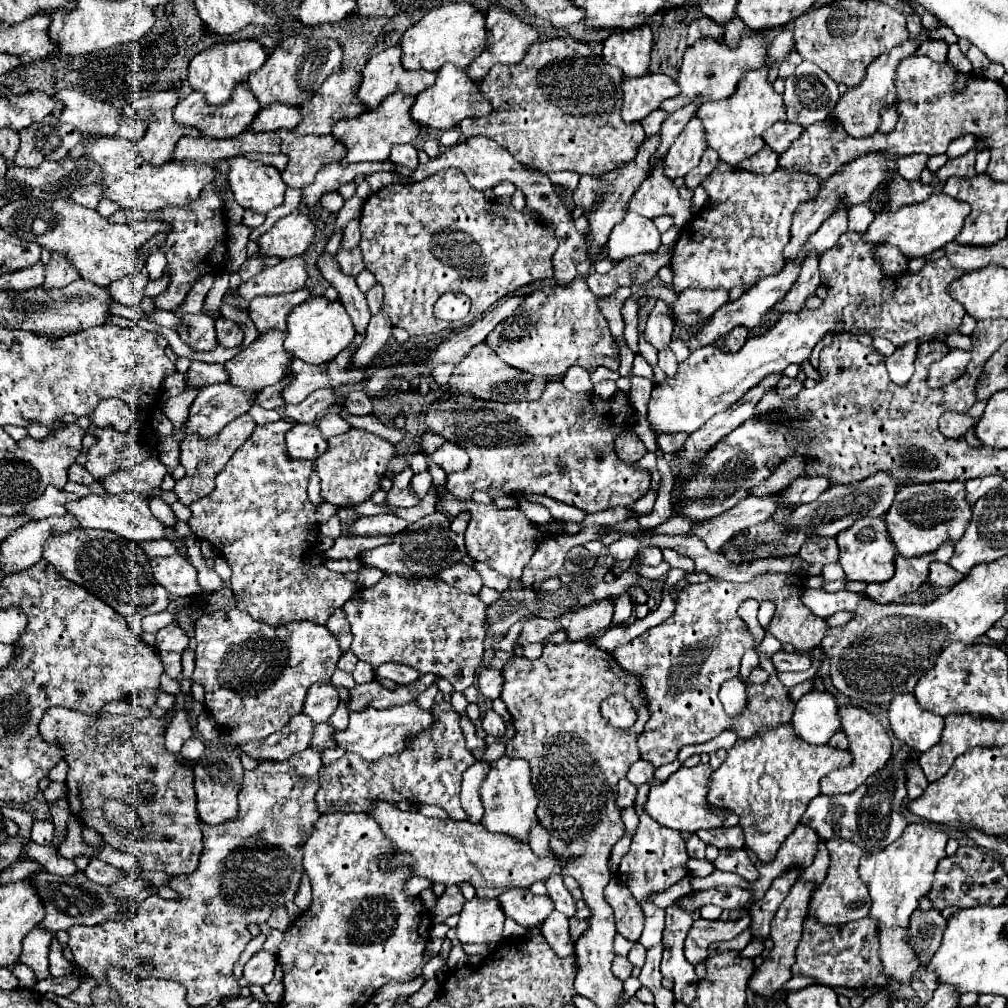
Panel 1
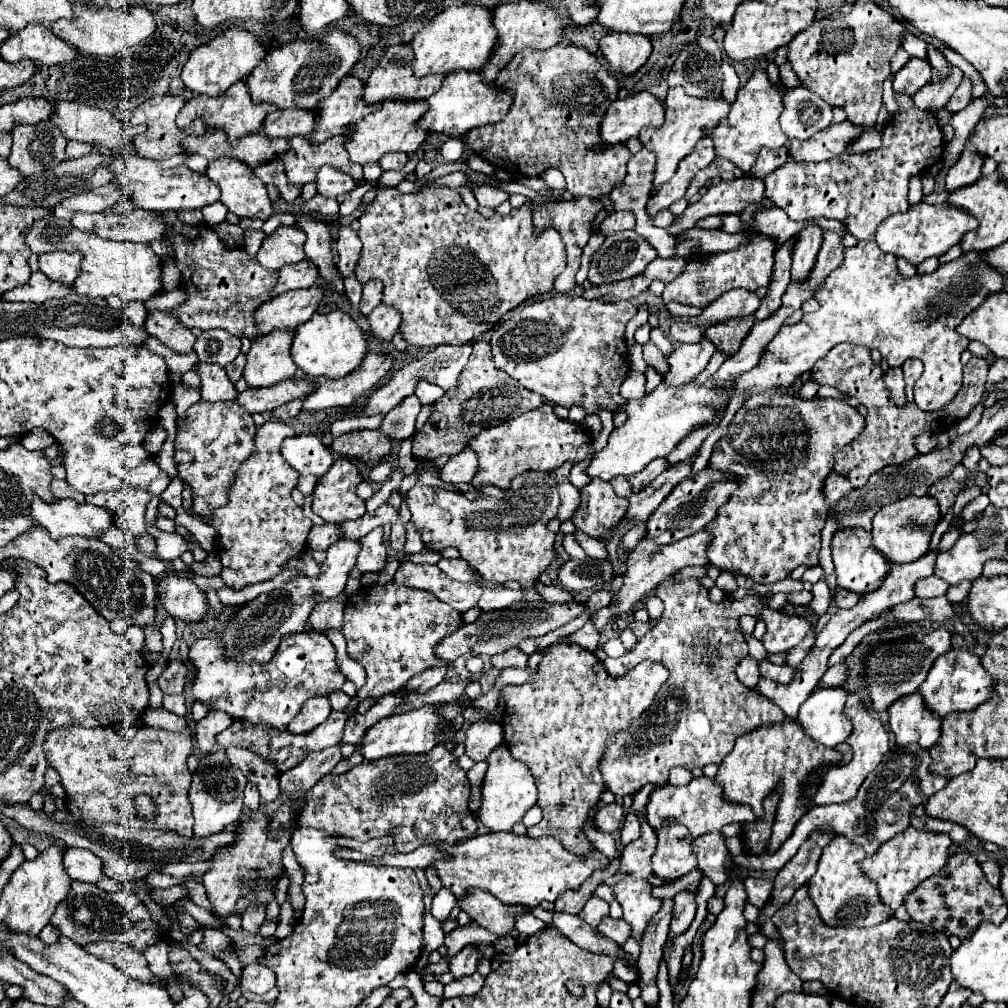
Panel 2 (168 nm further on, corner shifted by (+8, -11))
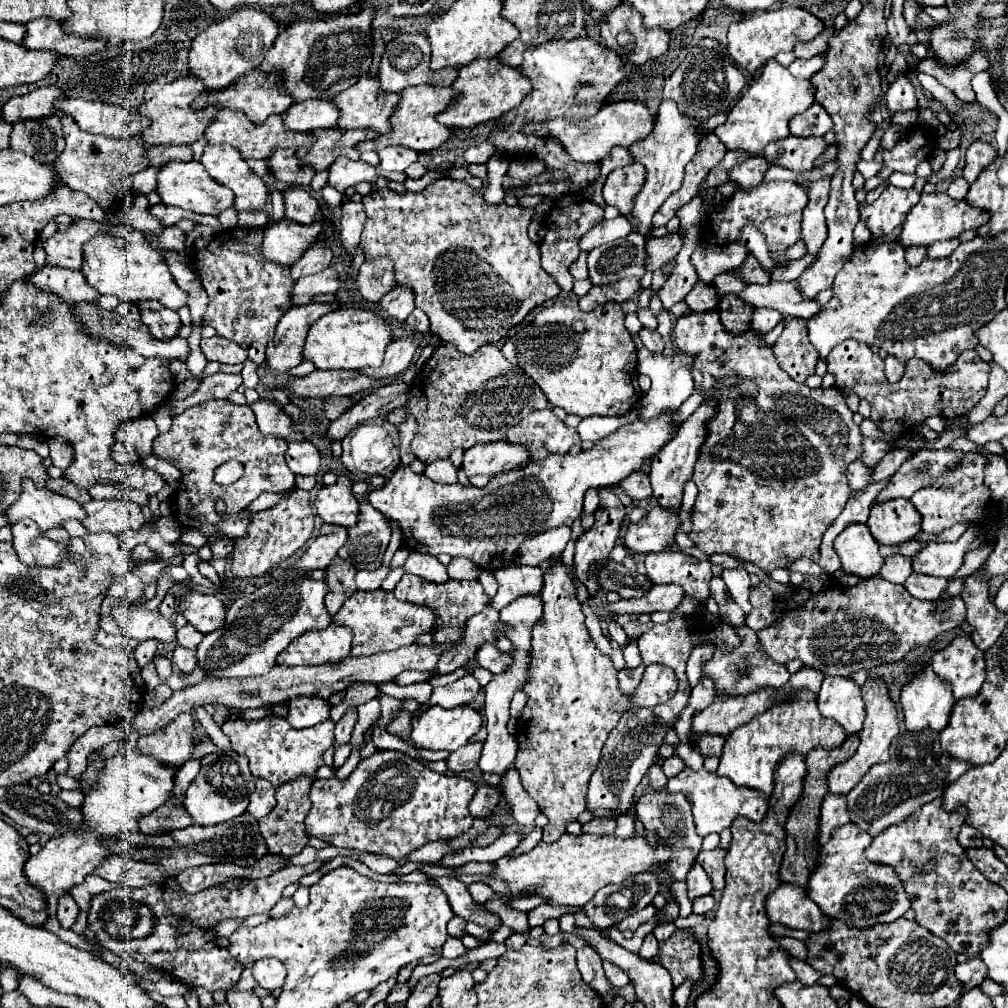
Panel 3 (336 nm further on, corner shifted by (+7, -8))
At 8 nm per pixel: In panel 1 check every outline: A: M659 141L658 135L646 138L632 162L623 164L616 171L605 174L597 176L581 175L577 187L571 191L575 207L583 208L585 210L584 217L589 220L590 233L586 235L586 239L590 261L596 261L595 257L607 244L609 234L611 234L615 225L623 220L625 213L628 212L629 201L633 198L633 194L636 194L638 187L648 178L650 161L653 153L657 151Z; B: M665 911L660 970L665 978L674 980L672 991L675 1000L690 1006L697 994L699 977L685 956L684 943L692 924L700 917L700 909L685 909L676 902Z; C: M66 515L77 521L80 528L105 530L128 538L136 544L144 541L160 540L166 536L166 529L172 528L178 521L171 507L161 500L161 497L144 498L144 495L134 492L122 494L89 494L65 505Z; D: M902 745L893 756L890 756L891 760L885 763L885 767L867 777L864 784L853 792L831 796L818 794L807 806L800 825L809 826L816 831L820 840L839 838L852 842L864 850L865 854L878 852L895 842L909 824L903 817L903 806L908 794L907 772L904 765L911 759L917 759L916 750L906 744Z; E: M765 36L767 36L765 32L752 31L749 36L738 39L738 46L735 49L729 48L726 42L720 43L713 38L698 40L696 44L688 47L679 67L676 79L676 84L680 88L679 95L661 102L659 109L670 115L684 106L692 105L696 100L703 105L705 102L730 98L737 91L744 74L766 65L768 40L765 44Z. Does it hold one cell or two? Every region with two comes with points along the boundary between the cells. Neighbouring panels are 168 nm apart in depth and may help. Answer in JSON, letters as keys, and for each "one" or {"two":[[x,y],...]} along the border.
{"A":"one","B":"one","C":{"two":[[150,499],[150,511],[167,527]]},"D":"one","E":"one"}

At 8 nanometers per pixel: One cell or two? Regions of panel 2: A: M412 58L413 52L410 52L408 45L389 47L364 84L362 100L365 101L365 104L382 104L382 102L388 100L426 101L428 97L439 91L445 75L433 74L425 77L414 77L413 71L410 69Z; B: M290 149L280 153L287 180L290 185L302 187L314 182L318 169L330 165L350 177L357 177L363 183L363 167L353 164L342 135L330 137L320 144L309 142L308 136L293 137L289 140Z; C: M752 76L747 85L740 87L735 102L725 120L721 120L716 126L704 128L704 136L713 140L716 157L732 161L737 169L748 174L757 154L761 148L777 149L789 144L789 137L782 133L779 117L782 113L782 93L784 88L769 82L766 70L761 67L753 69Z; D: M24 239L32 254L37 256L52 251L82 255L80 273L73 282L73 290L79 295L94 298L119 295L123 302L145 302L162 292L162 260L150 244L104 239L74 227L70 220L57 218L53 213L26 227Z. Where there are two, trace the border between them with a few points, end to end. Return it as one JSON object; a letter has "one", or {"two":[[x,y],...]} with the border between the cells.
{"A":"one","B":"one","C":"one","D":"one"}

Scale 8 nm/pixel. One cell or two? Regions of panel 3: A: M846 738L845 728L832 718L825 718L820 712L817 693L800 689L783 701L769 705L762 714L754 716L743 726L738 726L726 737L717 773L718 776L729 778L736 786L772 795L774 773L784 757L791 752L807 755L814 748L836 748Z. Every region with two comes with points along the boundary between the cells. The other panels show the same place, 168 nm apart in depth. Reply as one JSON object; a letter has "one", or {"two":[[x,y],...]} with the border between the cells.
{"A":"one"}

